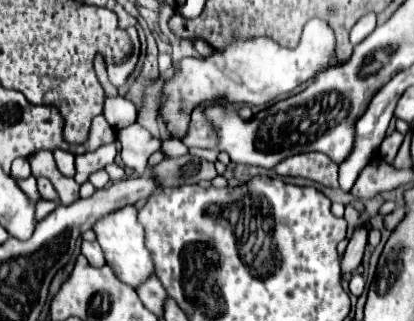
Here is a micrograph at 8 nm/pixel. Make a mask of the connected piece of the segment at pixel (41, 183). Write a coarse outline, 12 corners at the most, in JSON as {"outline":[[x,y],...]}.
{"outline":[[38,177],[38,191],[44,199],[58,201],[54,185]]}

